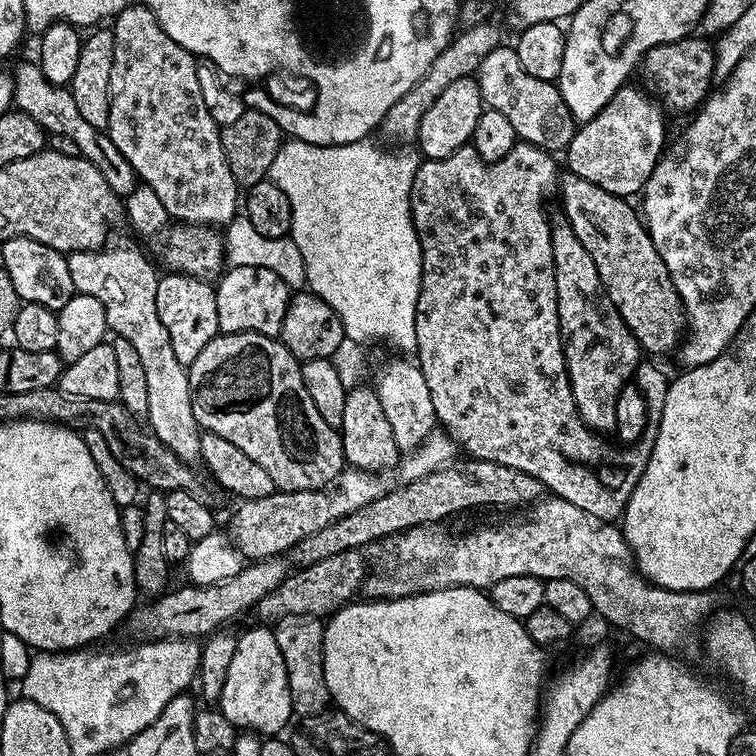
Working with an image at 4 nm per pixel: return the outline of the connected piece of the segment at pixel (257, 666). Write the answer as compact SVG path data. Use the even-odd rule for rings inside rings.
M271 627L252 628L248 632L248 644L241 643L238 656L244 659L244 676L231 674L222 688L218 710L240 730L251 730L261 737L271 738L280 734L294 720L290 702L290 680L286 674L286 660L278 650L276 633Z

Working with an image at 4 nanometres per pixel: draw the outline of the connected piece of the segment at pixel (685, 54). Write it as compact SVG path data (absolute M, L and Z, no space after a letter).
M693 34L678 42L654 46L644 55L642 72L644 68L645 82L643 83L651 89L655 99L665 109L673 108L676 112L688 112L691 108L697 109L709 95L708 87L716 76L716 49L711 39L699 40L698 36Z

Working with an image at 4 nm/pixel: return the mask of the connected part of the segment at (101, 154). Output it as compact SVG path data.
M39 63L20 64L14 71L14 87L12 89L12 103L19 111L30 114L34 122L43 128L48 134L66 134L67 137L75 141L80 155L85 156L98 170L102 170L102 178L106 178L106 186L114 190L121 198L127 196L138 187L138 177L136 171L118 154L118 146L110 142L107 131L102 128L90 126L86 118L78 111L77 104L72 97L72 89L68 86L59 86L50 83L46 74L42 74Z

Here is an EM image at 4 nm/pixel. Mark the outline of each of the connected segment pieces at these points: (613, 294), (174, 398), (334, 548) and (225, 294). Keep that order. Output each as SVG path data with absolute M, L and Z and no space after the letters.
M569 171L559 177L559 196L562 214L594 261L603 295L615 306L641 349L656 356L663 352L675 353L686 332L684 303L639 211L635 211L625 197L610 194Z
M111 246L94 252L71 253L68 265L76 292L102 302L109 329L116 336L126 338L142 362L148 393L147 427L163 444L170 446L178 458L195 461L200 455L202 429L192 413L187 367L174 358L170 334L166 334L166 326L162 326L162 318L158 318L158 272L138 249Z
M460 458L445 468L434 470L434 474L426 474L426 478L391 487L382 498L370 502L370 506L362 506L362 510L354 510L354 514L346 514L346 518L338 518L338 522L326 526L326 530L318 530L318 534L310 534L310 538L302 538L302 542L292 548L290 560L296 566L322 562L322 558L342 554L351 548L363 549L364 544L372 544L383 536L391 538L411 528L439 525L444 522L440 520L447 516L456 516L471 508L502 508L510 504L531 506L545 492L544 484L538 482L538 478L522 470L489 460Z
M259 266L229 267L219 277L215 289L221 333L257 332L263 336L279 337L282 322L286 318L290 289L273 270L262 269Z

